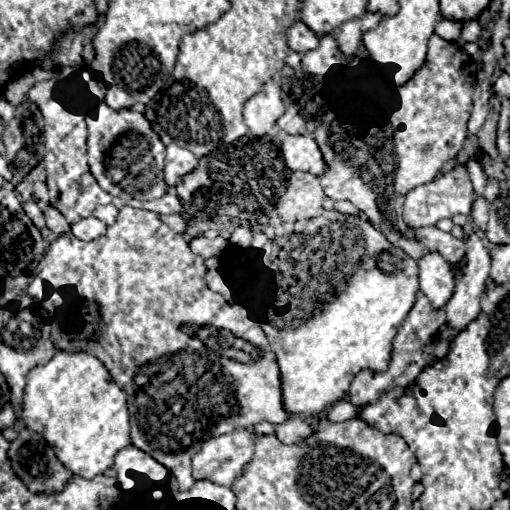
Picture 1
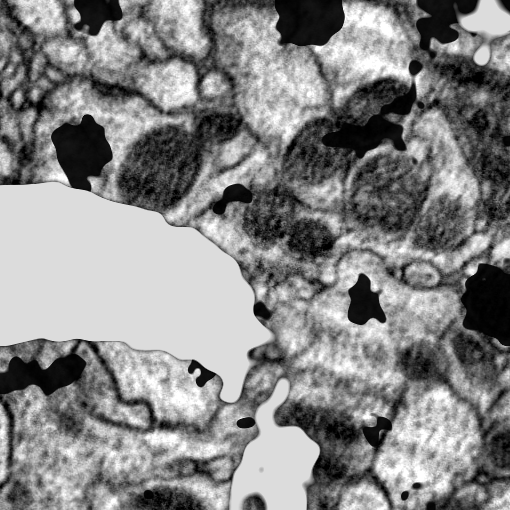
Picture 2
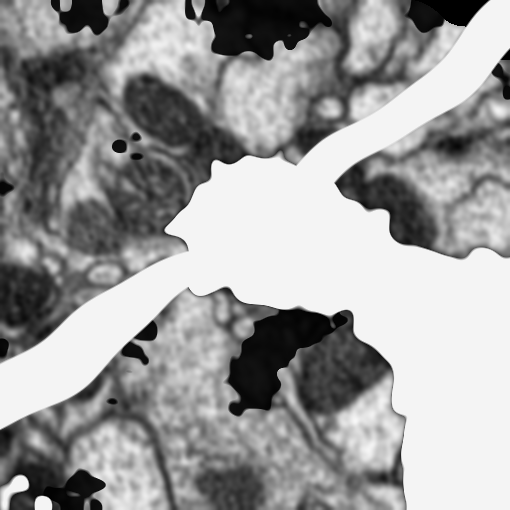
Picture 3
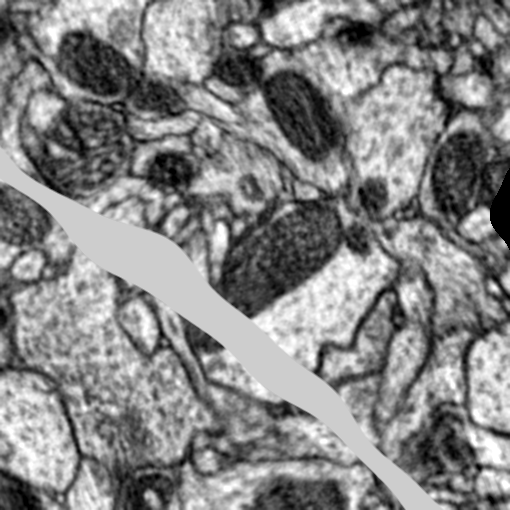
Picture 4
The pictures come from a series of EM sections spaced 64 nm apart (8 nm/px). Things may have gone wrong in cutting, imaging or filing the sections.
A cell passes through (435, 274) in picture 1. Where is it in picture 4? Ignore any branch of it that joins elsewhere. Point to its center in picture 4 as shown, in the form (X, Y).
(416, 297)

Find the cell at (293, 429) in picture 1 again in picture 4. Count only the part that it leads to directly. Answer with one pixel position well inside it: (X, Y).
(207, 461)

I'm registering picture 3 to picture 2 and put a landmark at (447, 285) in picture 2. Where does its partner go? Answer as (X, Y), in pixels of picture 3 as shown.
(77, 282)

